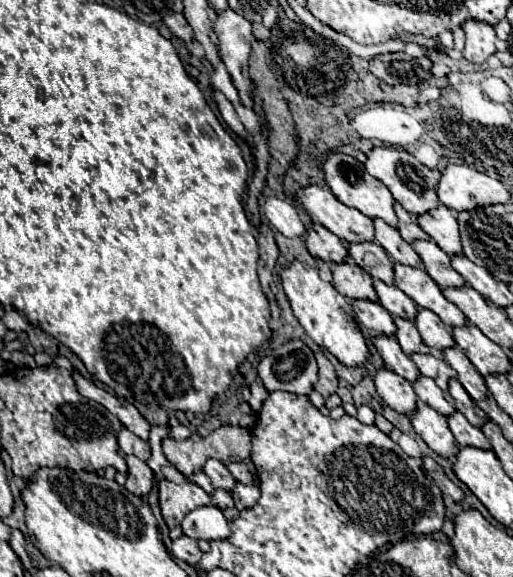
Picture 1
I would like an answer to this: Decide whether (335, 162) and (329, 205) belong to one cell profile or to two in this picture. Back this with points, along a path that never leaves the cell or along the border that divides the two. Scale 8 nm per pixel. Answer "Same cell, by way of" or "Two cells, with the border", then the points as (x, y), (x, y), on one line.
Two cells, with the border (323, 183), (330, 188), (330, 191), (334, 193), (338, 201), (341, 201), (348, 207), (355, 207), (364, 215), (372, 218)

